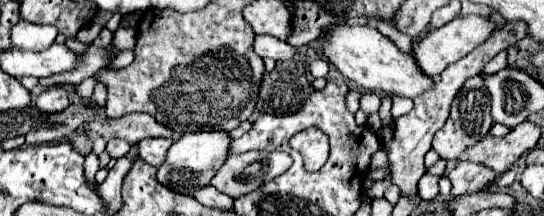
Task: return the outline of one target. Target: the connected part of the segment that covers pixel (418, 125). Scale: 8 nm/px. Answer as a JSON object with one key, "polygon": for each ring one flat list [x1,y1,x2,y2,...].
{"polygon":[[507,22,503,28,495,30,493,36,487,38,487,42,483,42,481,46,477,46,473,52,469,52,465,58,461,58,459,62,451,64,449,68,443,70,443,74,439,74,437,78,433,78,433,88,429,88,425,94,419,94,413,102,415,102,415,108,397,118,395,124,393,124,393,140,389,142,387,146,387,158,389,158,389,164,391,164,391,182,397,184,401,188,401,196,417,196,417,182,421,180,421,176,425,174,425,166,423,166,423,158,425,154,431,150,431,140,433,140,433,134,445,124,445,118,449,116,449,106,455,98,455,94,459,92,461,84,479,74,483,70,483,66,501,50,517,44,521,38,527,36,527,30,525,30,525,22]]}

